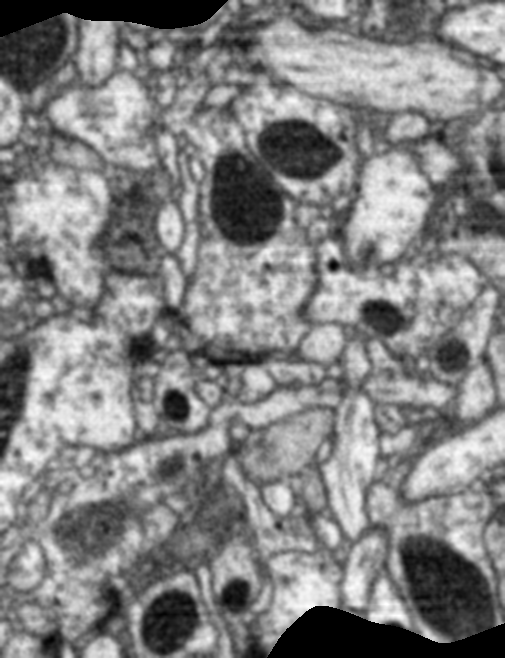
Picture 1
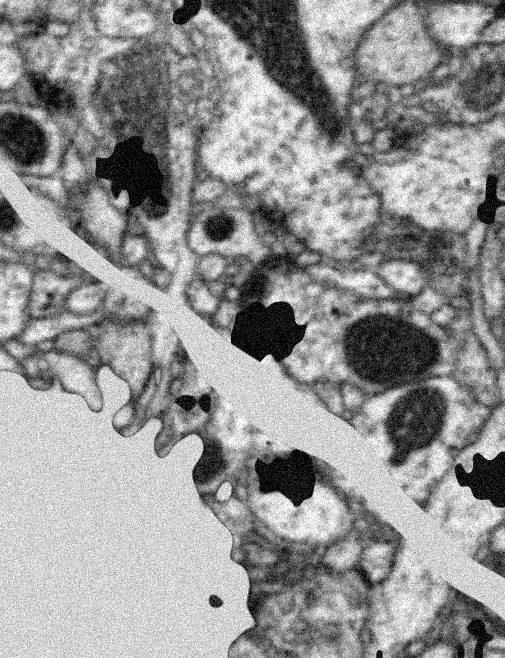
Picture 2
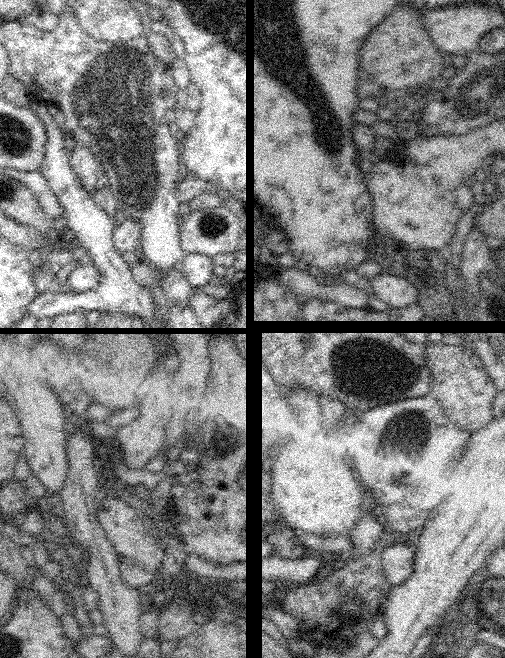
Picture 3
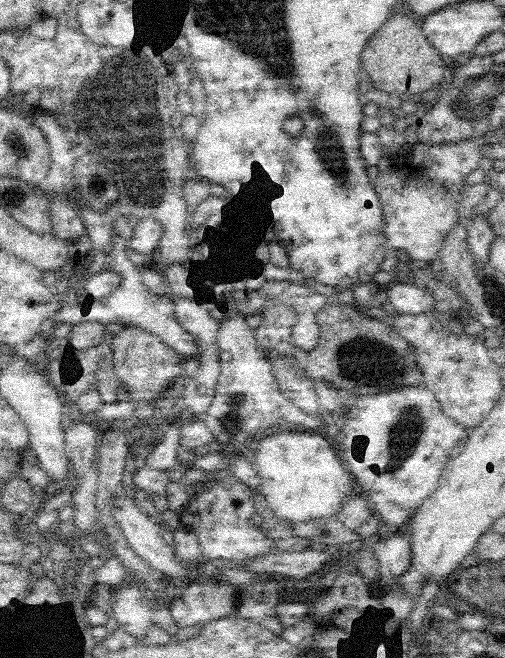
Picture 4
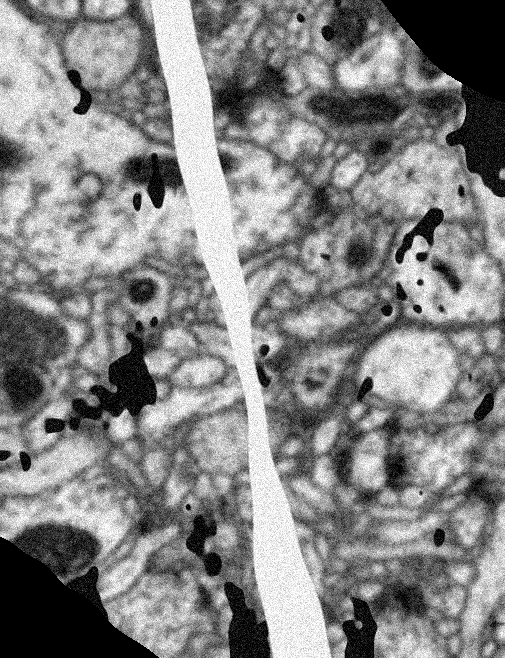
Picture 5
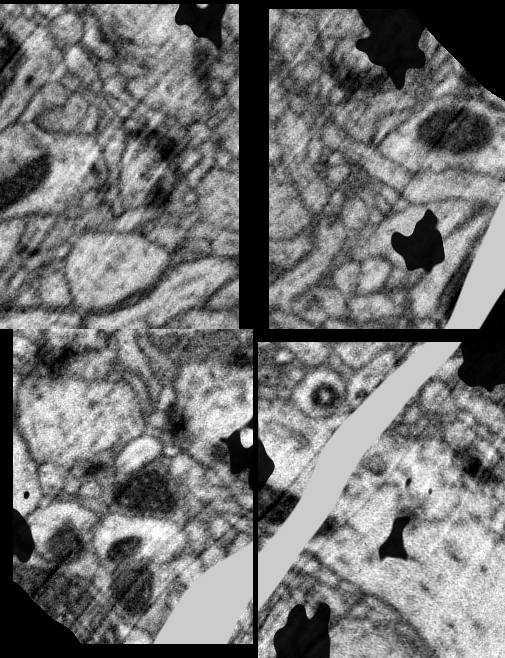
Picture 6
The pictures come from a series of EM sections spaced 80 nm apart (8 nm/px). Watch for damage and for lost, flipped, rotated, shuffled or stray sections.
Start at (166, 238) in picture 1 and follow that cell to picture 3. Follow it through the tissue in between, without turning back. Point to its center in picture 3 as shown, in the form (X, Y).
(397, 293)

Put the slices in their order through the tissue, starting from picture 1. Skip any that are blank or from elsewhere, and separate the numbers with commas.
1, 2, 3, 4, 5, 6

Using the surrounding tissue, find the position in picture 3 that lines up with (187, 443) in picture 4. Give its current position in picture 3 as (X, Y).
(183, 447)

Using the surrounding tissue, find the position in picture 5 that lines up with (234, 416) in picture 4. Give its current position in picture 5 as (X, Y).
(329, 390)

